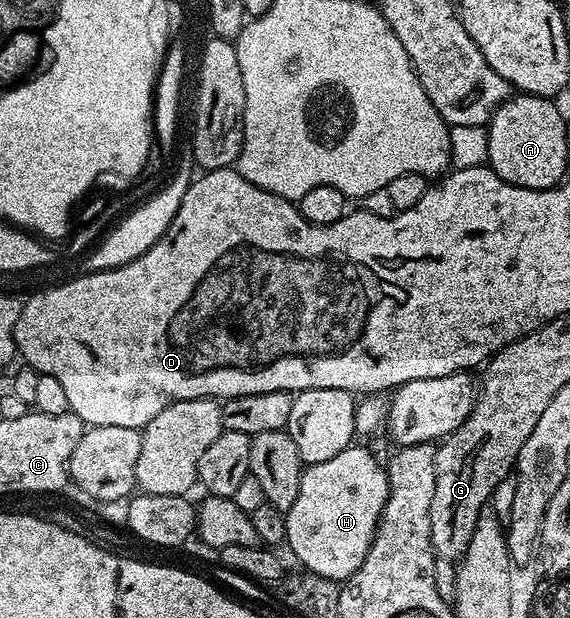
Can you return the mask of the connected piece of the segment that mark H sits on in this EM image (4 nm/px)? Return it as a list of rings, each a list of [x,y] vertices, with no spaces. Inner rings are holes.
[[[352,443],[341,455],[325,459],[325,463],[306,466],[301,487],[297,487],[297,499],[293,499],[293,507],[285,515],[286,548],[291,548],[292,555],[306,572],[325,575],[325,579],[340,583],[346,581],[365,563],[365,555],[369,555],[379,513],[390,490],[384,462],[379,462],[359,443]]]

